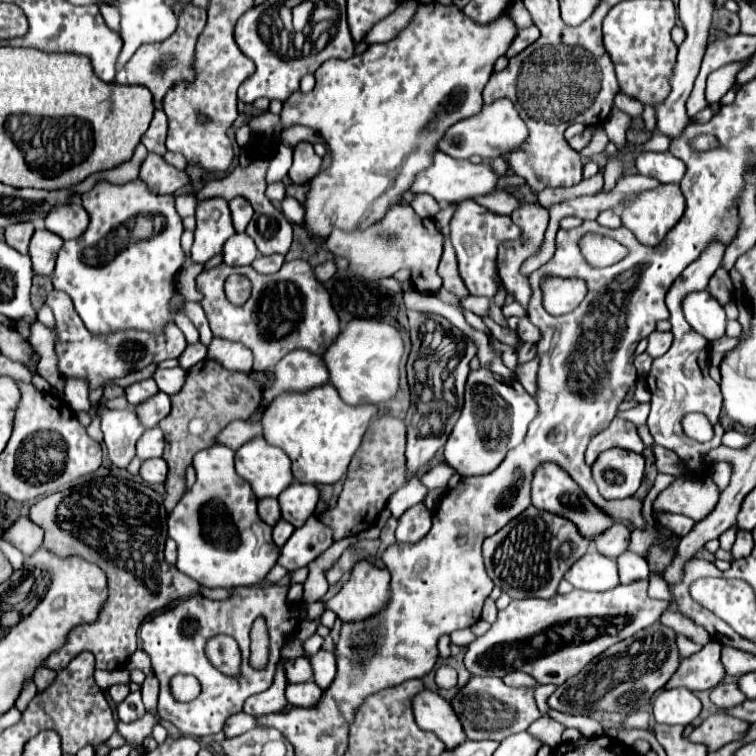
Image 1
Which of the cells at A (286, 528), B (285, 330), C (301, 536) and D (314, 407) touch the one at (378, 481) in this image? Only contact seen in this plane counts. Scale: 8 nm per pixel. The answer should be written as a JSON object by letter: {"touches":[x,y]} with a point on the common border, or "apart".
{"A":"apart","B":"apart","C":{"touches":[326,526]},"D":{"touches":[358,448]}}

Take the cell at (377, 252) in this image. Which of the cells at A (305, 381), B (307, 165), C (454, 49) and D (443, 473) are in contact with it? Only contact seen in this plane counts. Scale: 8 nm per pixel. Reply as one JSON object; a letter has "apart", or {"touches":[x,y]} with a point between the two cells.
{"A":"apart","B":"apart","C":{"touches":[364,227]},"D":"apart"}

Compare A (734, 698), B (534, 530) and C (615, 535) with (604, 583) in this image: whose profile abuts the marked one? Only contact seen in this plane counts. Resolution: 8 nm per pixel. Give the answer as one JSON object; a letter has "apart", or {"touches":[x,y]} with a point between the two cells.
{"A":"apart","B":{"touches":[576,561]},"C":{"touches":[603,554]}}

